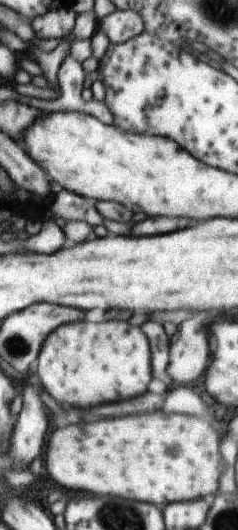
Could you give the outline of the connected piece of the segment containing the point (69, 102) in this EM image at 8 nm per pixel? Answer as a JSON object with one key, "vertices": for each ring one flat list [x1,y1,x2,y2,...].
{"vertices":[[71,56,61,62,56,76,61,96,53,102,57,110,83,110,87,114,97,114,97,108,85,108,85,102,80,97,84,73,81,64]]}

